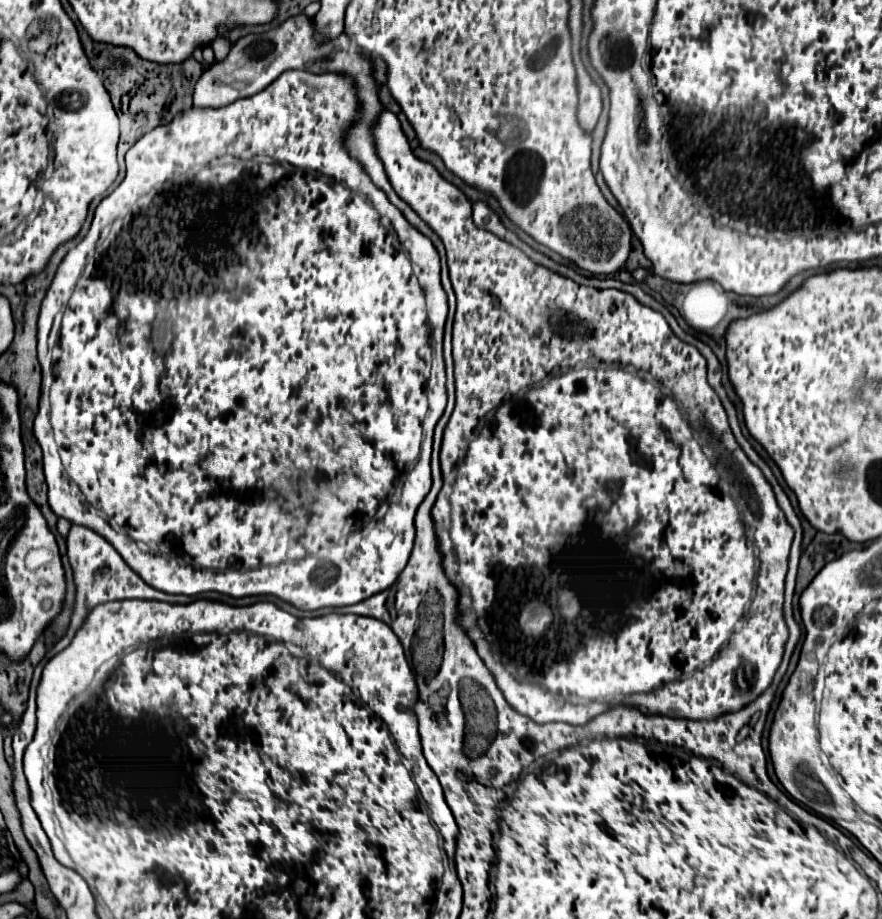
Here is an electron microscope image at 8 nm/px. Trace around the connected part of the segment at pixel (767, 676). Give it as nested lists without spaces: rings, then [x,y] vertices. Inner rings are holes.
[[[382,108],[382,110],[380,110],[380,112],[378,112],[378,116],[376,116],[376,120],[374,120],[374,124],[372,124],[372,136],[374,136],[374,144],[376,144],[376,152],[378,152],[378,158],[380,158],[380,160],[382,160],[382,164],[384,164],[384,170],[386,170],[386,176],[388,176],[388,180],[390,180],[390,184],[392,184],[392,188],[394,188],[394,190],[396,190],[396,194],[398,194],[398,196],[400,196],[400,198],[402,198],[402,200],[404,200],[404,202],[406,202],[406,204],[408,204],[408,206],[410,206],[410,208],[412,208],[412,210],[414,210],[414,212],[416,212],[416,214],[418,214],[418,216],[420,216],[420,218],[422,218],[422,220],[424,220],[424,222],[426,222],[426,224],[428,224],[428,226],[430,226],[430,228],[432,228],[432,230],[434,230],[434,232],[436,232],[436,234],[438,234],[438,236],[440,236],[440,240],[442,240],[442,242],[444,242],[444,246],[446,246],[446,256],[448,256],[448,268],[450,268],[450,280],[452,280],[452,286],[454,286],[454,292],[456,292],[456,300],[458,300],[458,308],[456,308],[456,312],[455,312],[455,316],[454,316],[454,322],[453,322],[453,331],[452,331],[452,355],[453,355],[453,360],[454,360],[454,378],[455,378],[455,396],[456,396],[456,402],[455,402],[455,408],[454,408],[454,410],[453,410],[453,412],[452,412],[452,416],[450,416],[450,419],[449,419],[449,421],[448,421],[448,424],[447,424],[447,426],[446,426],[446,428],[445,428],[445,430],[444,430],[444,434],[443,434],[443,439],[442,439],[442,446],[441,446],[441,451],[440,451],[440,465],[441,465],[441,472],[442,472],[442,478],[443,478],[443,486],[442,486],[442,490],[440,490],[440,494],[438,494],[438,498],[436,498],[436,504],[434,504],[434,508],[432,508],[432,520],[434,520],[434,532],[436,532],[436,540],[438,540],[438,552],[440,552],[440,554],[442,554],[442,558],[444,558],[444,560],[442,560],[442,568],[444,568],[444,572],[446,572],[446,578],[448,578],[448,580],[450,580],[450,584],[454,584],[454,586],[456,586],[456,590],[458,590],[458,594],[460,594],[460,600],[458,600],[458,624],[462,624],[462,626],[464,626],[464,628],[466,628],[466,634],[468,634],[468,638],[470,638],[470,640],[472,640],[472,642],[474,642],[474,648],[476,648],[476,652],[478,652],[478,656],[480,656],[480,658],[482,658],[482,660],[484,660],[484,664],[486,664],[486,668],[488,668],[488,670],[490,670],[490,672],[492,672],[492,676],[494,676],[494,680],[496,680],[496,684],[498,684],[498,688],[500,688],[500,690],[502,690],[502,694],[504,694],[504,698],[506,698],[506,702],[508,702],[508,704],[510,704],[510,706],[512,706],[512,708],[514,708],[514,710],[516,710],[516,712],[518,712],[518,714],[522,714],[522,716],[526,716],[526,718],[530,718],[530,720],[534,720],[534,722],[536,722],[536,724],[548,724],[548,722],[566,722],[566,724],[574,724],[574,726],[584,726],[584,724],[588,724],[588,722],[590,722],[590,720],[592,720],[592,718],[596,718],[596,716],[598,716],[598,714],[604,714],[604,712],[608,712],[608,710],[610,710],[610,708],[612,708],[612,706],[614,706],[614,704],[628,704],[628,706],[634,706],[634,708],[638,708],[638,710],[640,710],[640,712],[644,712],[644,714],[646,714],[646,716],[668,716],[668,718],[686,718],[686,720],[716,720],[716,716],[722,716],[722,714],[730,714],[730,712],[738,712],[738,710],[740,710],[740,708],[744,708],[744,706],[748,706],[748,704],[750,704],[750,702],[752,702],[752,700],[756,700],[756,698],[758,698],[758,696],[760,696],[760,694],[762,694],[762,692],[764,692],[764,690],[766,690],[766,688],[768,688],[768,686],[770,686],[770,684],[772,684],[772,680],[774,680],[774,674],[776,674],[776,668],[778,668],[778,666],[780,666],[780,662],[782,662],[782,654],[784,654],[784,644],[786,644],[786,640],[788,640],[788,626],[786,626],[786,622],[784,622],[784,610],[782,610],[782,604],[784,604],[784,578],[786,578],[786,570],[788,570],[788,556],[790,556],[790,546],[792,546],[792,540],[794,540],[794,530],[792,530],[792,526],[790,526],[790,524],[788,524],[788,522],[786,522],[786,516],[784,516],[784,512],[782,512],[782,510],[780,510],[780,506],[778,506],[778,502],[777,502],[777,501],[776,501],[776,496],[774,496],[774,490],[772,490],[772,486],[770,486],[770,484],[768,484],[768,480],[766,480],[766,478],[764,478],[764,474],[762,474],[762,472],[760,472],[760,468],[752,468],[752,472],[744,472],[744,468],[740,468],[740,466],[734,466],[734,468],[730,468],[730,472],[728,472],[728,470],[726,470],[726,480],[728,480],[728,484],[730,484],[730,494],[732,494],[732,496],[728,496],[728,494],[724,494],[724,492],[720,492],[720,488],[718,488],[718,480],[720,480],[720,476],[716,476],[716,468],[712,468],[712,462],[710,462],[710,460],[708,460],[708,458],[706,458],[706,456],[704,456],[704,452],[702,452],[702,448],[700,448],[700,444],[698,444],[698,440],[696,440],[696,432],[694,432],[694,430],[692,430],[692,424],[690,424],[690,418],[692,418],[692,420],[696,420],[696,422],[698,422],[698,418],[700,418],[700,414],[726,414],[726,410],[724,410],[724,406],[722,406],[722,402],[720,402],[720,398],[718,398],[718,394],[716,394],[716,392],[714,392],[714,388],[712,388],[712,386],[710,386],[710,384],[708,384],[708,380],[706,380],[706,358],[704,358],[704,356],[702,356],[702,354],[700,354],[700,352],[698,352],[698,348],[694,348],[694,346],[692,346],[692,344],[684,344],[684,342],[682,342],[682,340],[680,340],[680,338],[678,338],[678,336],[676,336],[676,334],[674,334],[674,332],[672,332],[672,330],[670,330],[670,326],[668,326],[668,322],[666,322],[666,320],[664,320],[664,316],[662,316],[662,314],[660,314],[660,312],[656,312],[656,310],[652,310],[652,308],[650,308],[650,306],[644,306],[644,304],[640,304],[640,302],[638,302],[638,300],[636,300],[636,298],[634,298],[634,296],[632,296],[632,294],[626,294],[626,292],[622,292],[622,290],[618,290],[618,289],[604,289],[604,290],[599,290],[599,289],[596,289],[596,288],[590,288],[590,286],[578,286],[578,284],[576,284],[576,282],[572,282],[572,280],[570,280],[570,278],[564,278],[564,276],[560,276],[560,274],[556,274],[556,272],[552,272],[552,270],[548,270],[548,268],[544,268],[544,266],[540,266],[540,264],[534,264],[534,262],[532,262],[532,260],[530,260],[530,258],[528,258],[528,256],[526,256],[526,254],[524,254],[524,252],[520,252],[520,250],[518,250],[518,248],[514,248],[514,246],[512,246],[512,244],[508,244],[508,242],[504,242],[504,240],[500,240],[500,238],[496,238],[496,236],[492,236],[492,234],[490,234],[490,232],[488,232],[488,230],[480,230],[480,228],[476,228],[476,226],[474,226],[474,222],[472,222],[472,204],[470,204],[470,202],[468,202],[468,198],[466,198],[466,196],[464,196],[464,194],[462,194],[462,192],[460,192],[460,190],[458,190],[458,188],[456,188],[456,186],[454,186],[454,184],[450,184],[450,182],[446,182],[446,180],[444,180],[444,178],[442,178],[442,176],[440,176],[440,174],[438,174],[438,172],[436,172],[436,168],[434,168],[434,166],[432,166],[432,164],[428,164],[428,162],[422,162],[422,160],[418,160],[418,158],[416,158],[416,156],[414,156],[414,154],[412,154],[412,150],[410,150],[410,146],[408,146],[408,140],[406,140],[406,136],[404,136],[404,132],[402,132],[402,128],[400,128],[400,122],[398,122],[398,118],[396,118],[396,114],[394,114],[394,112],[390,112],[390,110],[386,110],[386,108]],[[564,318],[568,318],[568,320],[570,320],[570,322],[572,322],[572,324],[578,324],[578,328],[562,328],[562,326],[564,326]],[[630,364],[632,364],[632,366],[636,366],[636,368],[644,368],[644,370],[648,370],[648,372],[650,372],[650,374],[652,374],[652,376],[654,376],[654,378],[656,378],[656,380],[658,380],[658,382],[660,382],[660,386],[664,386],[664,392],[662,392],[662,388],[660,388],[660,386],[658,386],[658,384],[652,384],[652,382],[648,382],[648,380],[644,380],[644,378],[642,378],[642,376],[640,376],[640,374],[638,374],[638,372],[636,372],[636,370],[630,370],[630,368],[626,368],[626,366],[630,366]],[[480,416],[484,416],[484,422],[482,422],[482,424],[480,424],[480,426],[478,426],[478,434],[476,434],[476,438],[474,438],[474,440],[472,440],[472,442],[470,442],[470,444],[468,444],[468,442],[469,442],[469,439],[468,439],[468,437],[469,437],[469,436],[472,436],[472,430],[476,430],[476,422],[478,422],[478,420],[480,420]],[[467,444],[468,444],[468,452],[466,452],[466,458],[464,458],[464,462],[462,462],[462,464],[460,464],[460,466],[458,466],[458,476],[456,476],[456,475],[457,475],[457,467],[454,467],[454,466],[457,466],[457,465],[458,465],[458,460],[460,460],[460,459],[459,459],[459,458],[458,458],[458,457],[456,457],[456,456],[459,456],[459,454],[460,454],[460,452],[462,452],[462,451],[463,451],[463,450],[464,450],[464,448],[465,448],[465,446],[466,446],[466,445],[467,445]],[[736,504],[738,504],[738,506],[740,506],[740,512],[742,512],[742,516],[744,516],[744,520],[748,520],[748,524],[752,524],[752,526],[754,526],[754,528],[755,528],[755,533],[754,533],[754,544],[755,544],[755,545],[756,545],[756,547],[757,547],[757,548],[758,548],[758,551],[759,551],[759,554],[758,554],[758,557],[757,557],[757,560],[760,560],[760,566],[758,566],[758,580],[756,580],[756,566],[754,566],[754,560],[756,560],[756,557],[755,557],[755,553],[754,553],[754,549],[755,549],[755,548],[754,548],[754,546],[753,546],[753,544],[751,544],[751,543],[749,543],[749,542],[748,542],[748,541],[747,541],[747,539],[746,539],[746,534],[744,534],[744,532],[746,532],[746,524],[744,524],[744,520],[740,520],[740,512],[738,512],[738,508],[736,508]],[[516,642],[528,642],[528,644],[524,644],[524,648],[518,648],[518,650],[516,650]],[[700,660],[704,660],[704,664],[706,664],[706,666],[704,666],[704,668],[700,668]]]

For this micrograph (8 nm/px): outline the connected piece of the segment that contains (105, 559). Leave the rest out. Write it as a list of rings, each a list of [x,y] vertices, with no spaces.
[[[72,524],[70,532],[68,532],[68,558],[70,558],[70,566],[74,570],[74,582],[76,582],[76,608],[74,608],[74,616],[72,616],[72,622],[70,622],[70,628],[68,628],[66,636],[38,664],[36,680],[34,682],[38,682],[40,668],[48,662],[48,658],[52,658],[56,652],[64,650],[70,644],[70,640],[80,630],[80,626],[84,624],[86,616],[90,614],[90,610],[94,606],[110,602],[110,600],[126,600],[126,598],[144,598],[144,600],[162,600],[162,602],[172,602],[174,600],[174,596],[164,594],[164,592],[148,586],[144,580],[140,580],[140,576],[122,560],[122,556],[112,548],[112,544],[108,544],[108,540],[104,540],[100,534],[92,532],[90,528]]]

